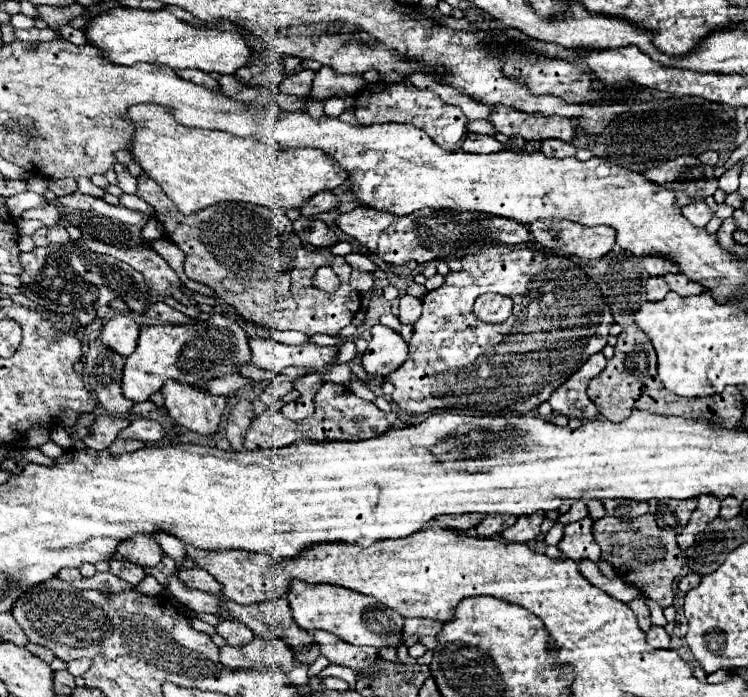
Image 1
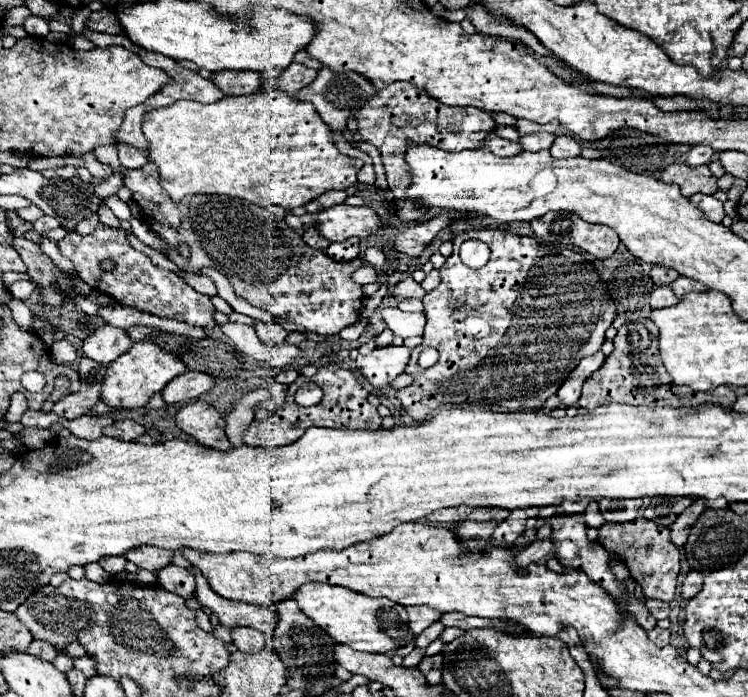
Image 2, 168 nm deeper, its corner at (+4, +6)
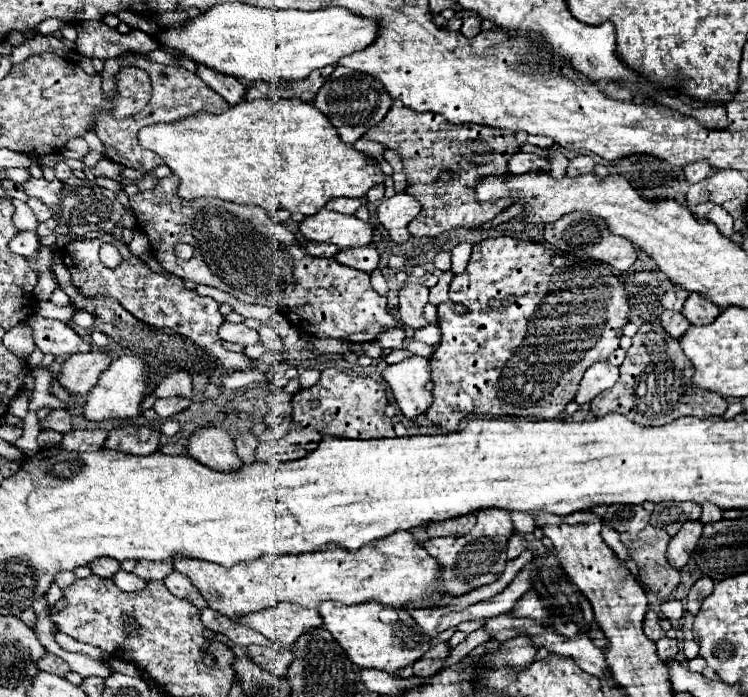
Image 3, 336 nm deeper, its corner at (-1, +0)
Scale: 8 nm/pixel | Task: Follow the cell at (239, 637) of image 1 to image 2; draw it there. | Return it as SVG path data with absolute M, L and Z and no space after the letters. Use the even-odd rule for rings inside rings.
M235 626L235 628L231 628L231 638L233 638L233 644L241 652L247 652L247 654L255 654L267 646L267 636L253 628Z

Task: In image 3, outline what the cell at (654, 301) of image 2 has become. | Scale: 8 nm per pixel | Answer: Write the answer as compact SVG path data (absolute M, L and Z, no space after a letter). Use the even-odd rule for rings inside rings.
M664 310L662 316L660 316L660 322L662 322L662 328L676 340L682 338L682 332L686 332L686 328L690 326L688 320L678 314L678 312L670 312L670 310Z

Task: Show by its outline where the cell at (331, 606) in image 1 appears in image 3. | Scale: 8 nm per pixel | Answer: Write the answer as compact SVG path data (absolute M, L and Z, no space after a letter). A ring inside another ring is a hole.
M322 602L318 612L324 620L324 628L332 632L336 642L344 648L348 658L358 668L378 668L382 672L396 672L400 668L412 666L430 648L430 636L414 622L414 618L402 608L386 608L382 604L338 604Z

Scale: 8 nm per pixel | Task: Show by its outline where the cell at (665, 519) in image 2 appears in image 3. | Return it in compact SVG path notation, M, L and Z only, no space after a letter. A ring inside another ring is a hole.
M656 504L650 514L650 524L678 530L688 520L700 520L702 508L698 504Z

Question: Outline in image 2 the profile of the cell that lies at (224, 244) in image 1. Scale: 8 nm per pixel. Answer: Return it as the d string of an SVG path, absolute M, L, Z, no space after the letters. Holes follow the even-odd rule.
M147 162L143 168L137 170L125 170L123 182L131 190L133 200L143 208L143 220L151 224L151 228L169 244L169 260L173 260L181 270L195 272L203 266L217 268L229 278L239 298L261 310L267 310L279 320L293 322L319 336L339 334L341 328L353 324L359 318L359 296L363 296L363 292L361 286L351 280L351 272L361 266L361 260L355 258L353 262L335 262L323 250L307 246L301 236L297 236L285 224L285 210L281 206L257 206L243 200L237 202L235 198L227 196L185 196L181 202L173 202L161 188L157 166L153 162ZM179 244L189 246L189 260L181 258L181 254L177 252Z

